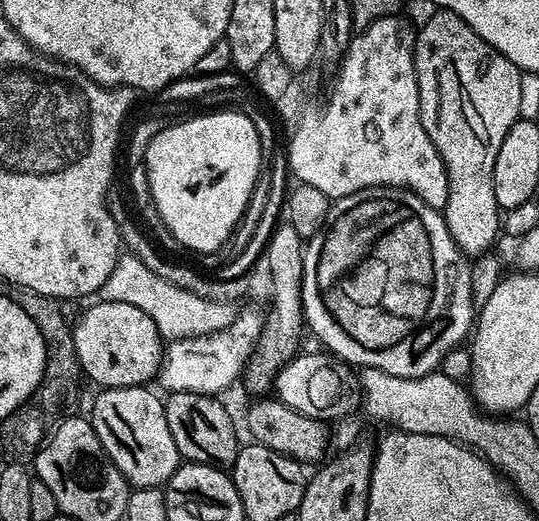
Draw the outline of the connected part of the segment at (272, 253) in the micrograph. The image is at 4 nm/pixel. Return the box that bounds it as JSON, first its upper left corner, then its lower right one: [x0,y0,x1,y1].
[244,221,304,397]

